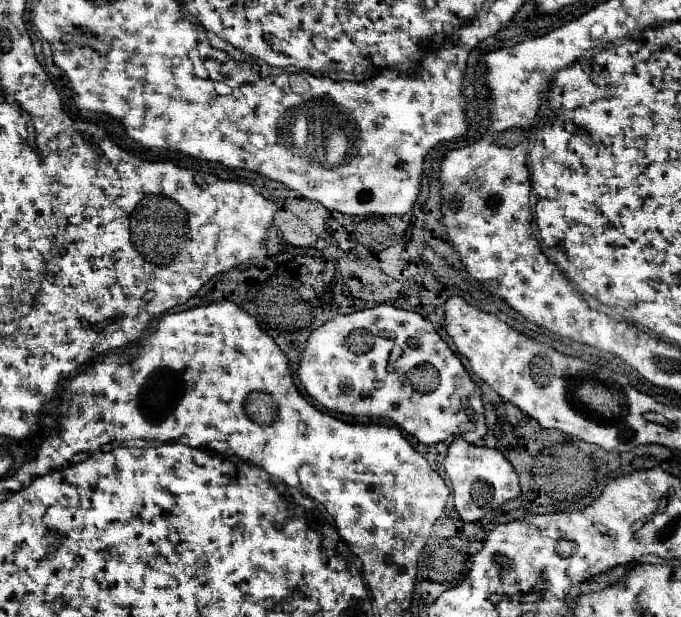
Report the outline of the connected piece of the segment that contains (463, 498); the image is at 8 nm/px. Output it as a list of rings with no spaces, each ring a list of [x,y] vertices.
[[[456,438],[448,448],[444,468],[452,482],[456,512],[464,522],[478,522],[486,512],[498,508],[502,502],[520,496],[520,484],[512,464],[494,448],[472,446],[466,440]]]

